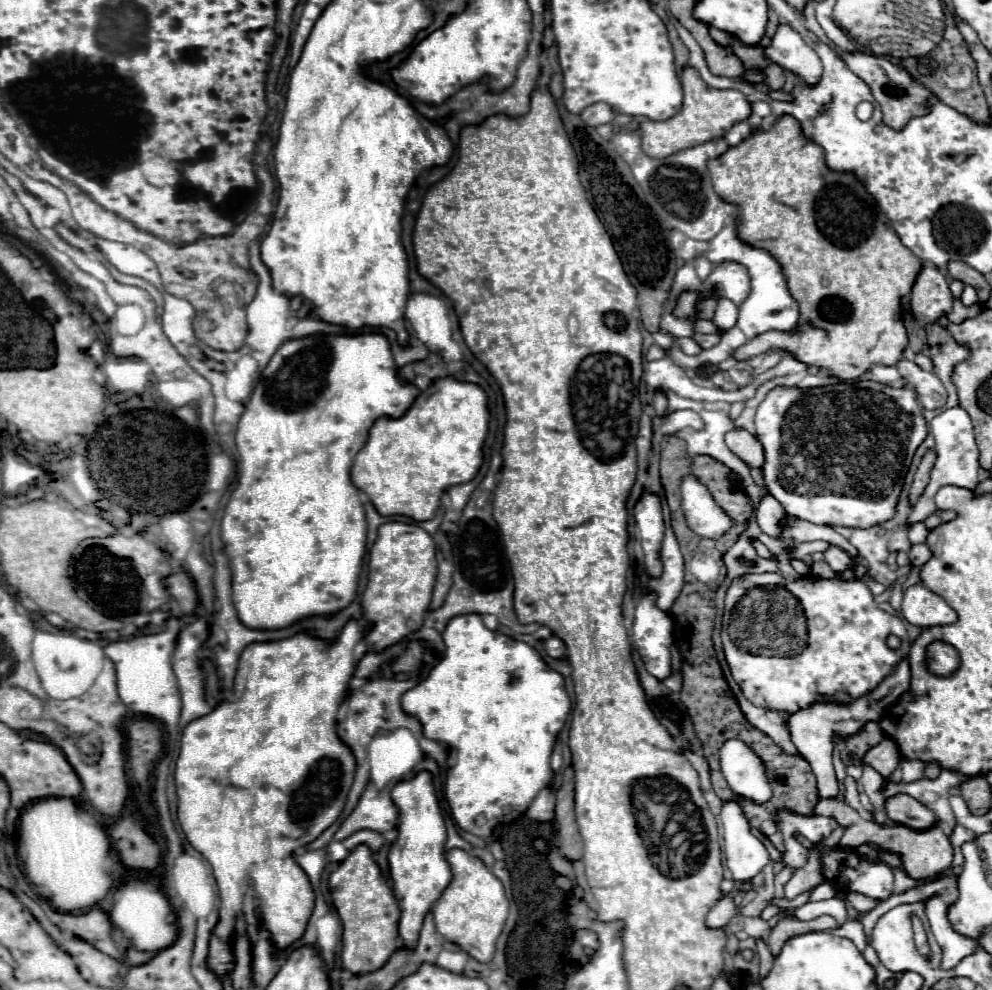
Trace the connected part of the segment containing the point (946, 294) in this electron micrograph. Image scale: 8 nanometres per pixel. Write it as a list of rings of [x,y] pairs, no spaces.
[[[922,266],[910,292],[912,312],[920,324],[938,320],[944,312],[952,310],[952,294],[944,274],[934,266]]]

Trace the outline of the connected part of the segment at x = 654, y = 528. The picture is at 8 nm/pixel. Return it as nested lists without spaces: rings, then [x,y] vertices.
[[[646,492],[634,508],[634,518],[640,528],[640,538],[644,548],[644,570],[646,574],[658,574],[658,570],[662,570],[662,566],[658,566],[658,546],[662,542],[662,530],[664,530],[660,498]]]

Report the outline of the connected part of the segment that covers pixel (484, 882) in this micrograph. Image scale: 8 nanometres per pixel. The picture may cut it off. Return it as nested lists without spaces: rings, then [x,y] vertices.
[[[460,848],[448,850],[446,858],[452,866],[454,878],[431,908],[436,930],[442,934],[442,938],[458,944],[478,962],[490,962],[494,956],[496,940],[508,916],[508,898],[504,894],[504,886],[480,858]]]

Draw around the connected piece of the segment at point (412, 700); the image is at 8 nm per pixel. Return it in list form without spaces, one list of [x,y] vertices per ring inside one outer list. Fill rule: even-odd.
[[[466,614],[466,616],[456,616],[448,622],[446,630],[442,632],[442,640],[446,644],[446,650],[444,650],[444,658],[432,668],[432,672],[428,674],[426,680],[422,680],[418,686],[414,686],[412,690],[408,690],[404,696],[402,696],[402,706],[408,714],[414,714],[422,726],[424,726],[424,734],[432,740],[438,740],[438,742],[444,742],[448,744],[450,748],[454,748],[458,752],[456,756],[456,764],[448,770],[448,780],[446,780],[446,798],[448,798],[448,804],[450,804],[450,810],[452,810],[452,816],[456,818],[458,826],[474,836],[480,836],[480,838],[490,838],[492,836],[492,830],[498,826],[498,824],[506,824],[506,822],[512,822],[516,820],[518,816],[522,816],[526,812],[526,808],[532,804],[532,800],[536,798],[536,794],[552,782],[554,774],[552,774],[552,768],[550,768],[550,756],[554,752],[554,746],[556,746],[556,740],[566,724],[566,718],[570,714],[570,698],[568,698],[568,692],[566,692],[566,686],[564,686],[564,678],[562,674],[550,670],[546,666],[546,662],[540,658],[540,654],[524,644],[524,642],[518,642],[510,636],[504,636],[504,634],[498,634],[498,632],[492,632],[484,626],[482,622],[482,616],[480,614]]]

